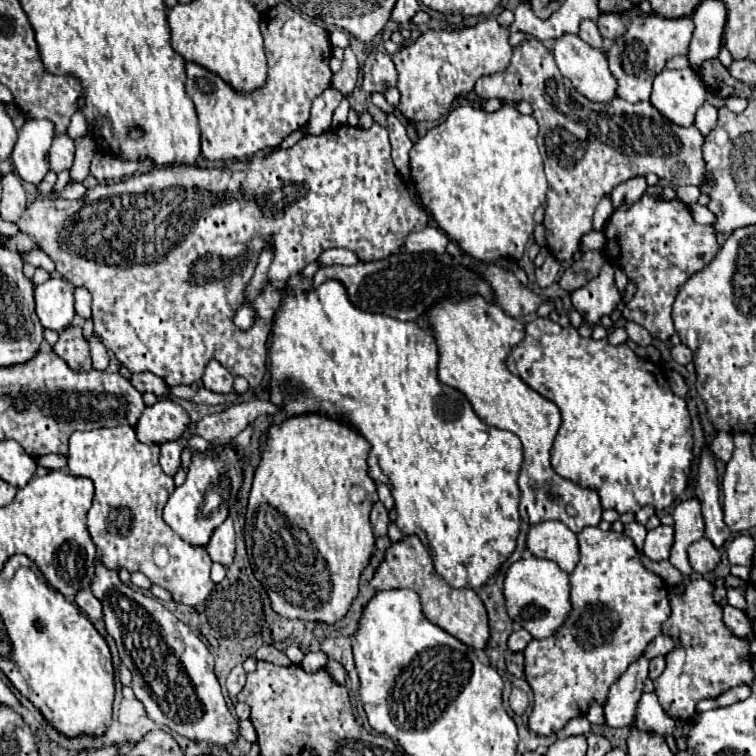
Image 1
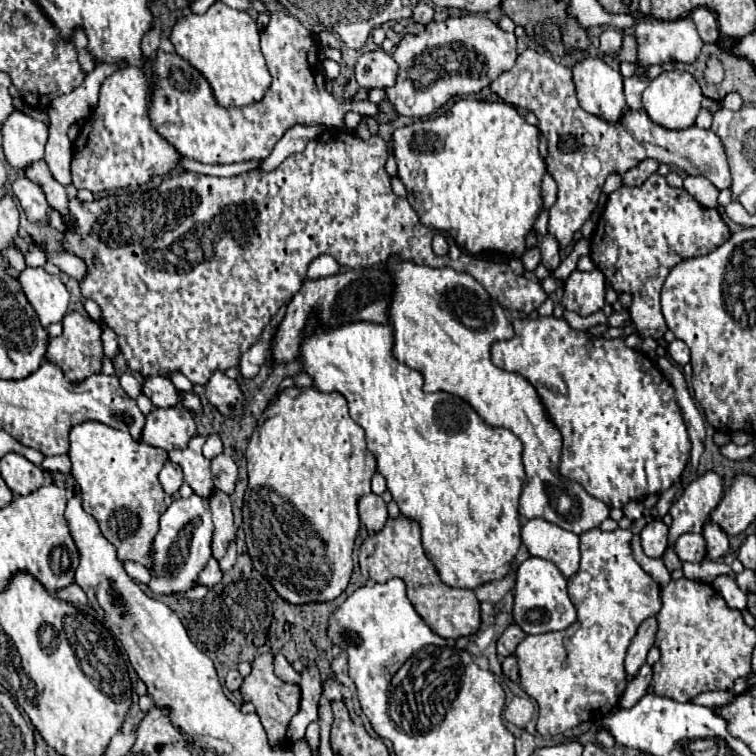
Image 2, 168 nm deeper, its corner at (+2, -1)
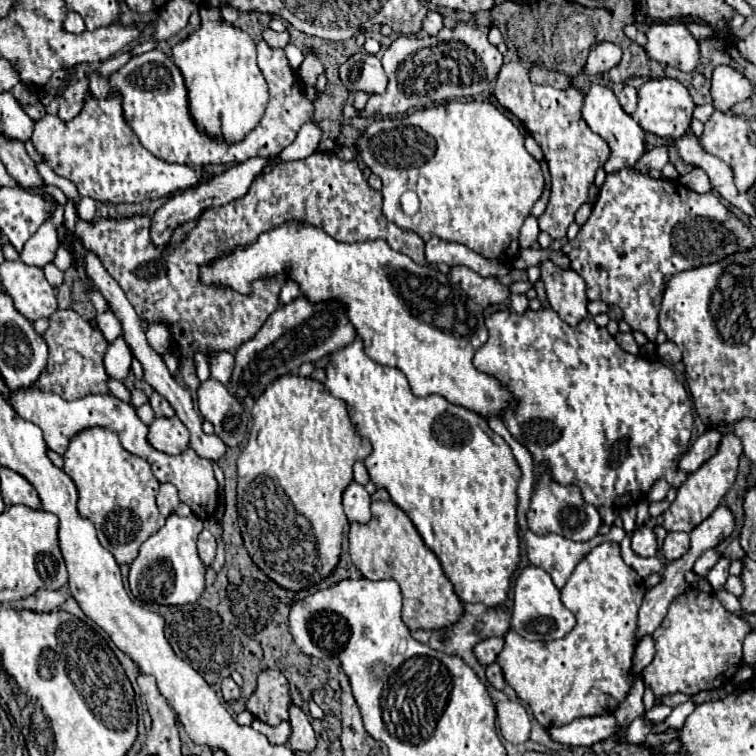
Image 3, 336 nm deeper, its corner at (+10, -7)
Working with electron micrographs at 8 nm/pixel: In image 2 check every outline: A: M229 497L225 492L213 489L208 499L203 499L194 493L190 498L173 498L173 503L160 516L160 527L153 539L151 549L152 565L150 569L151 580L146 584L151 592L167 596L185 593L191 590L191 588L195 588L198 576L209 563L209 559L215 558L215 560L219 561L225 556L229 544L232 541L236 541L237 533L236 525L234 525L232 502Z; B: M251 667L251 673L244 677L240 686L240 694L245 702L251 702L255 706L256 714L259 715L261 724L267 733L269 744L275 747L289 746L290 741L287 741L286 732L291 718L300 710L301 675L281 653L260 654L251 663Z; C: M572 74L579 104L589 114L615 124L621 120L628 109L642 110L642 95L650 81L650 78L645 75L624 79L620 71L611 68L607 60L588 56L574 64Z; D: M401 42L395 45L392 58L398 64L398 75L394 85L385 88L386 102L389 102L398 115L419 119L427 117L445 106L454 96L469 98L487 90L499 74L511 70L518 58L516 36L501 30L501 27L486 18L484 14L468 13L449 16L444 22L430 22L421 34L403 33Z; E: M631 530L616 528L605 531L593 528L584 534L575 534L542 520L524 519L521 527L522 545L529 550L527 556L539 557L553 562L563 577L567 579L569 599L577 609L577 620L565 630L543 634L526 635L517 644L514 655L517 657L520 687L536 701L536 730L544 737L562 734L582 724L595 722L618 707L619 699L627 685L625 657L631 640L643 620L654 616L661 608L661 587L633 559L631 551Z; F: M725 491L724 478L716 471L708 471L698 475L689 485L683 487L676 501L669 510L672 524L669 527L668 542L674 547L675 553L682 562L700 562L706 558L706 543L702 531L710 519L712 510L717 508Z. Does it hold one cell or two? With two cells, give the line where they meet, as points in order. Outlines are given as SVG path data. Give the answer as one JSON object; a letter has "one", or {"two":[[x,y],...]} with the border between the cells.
{"A":{"two":[[208,498],[213,525],[210,544],[212,557]]},"B":{"two":[[274,654],[273,671],[284,681],[298,686]]},"C":{"two":[[624,79],[623,95],[628,108]]},"D":"one","E":{"two":[[580,535],[579,567],[567,579]]},"F":{"two":[[701,533],[687,531],[674,542],[674,546]]}}

